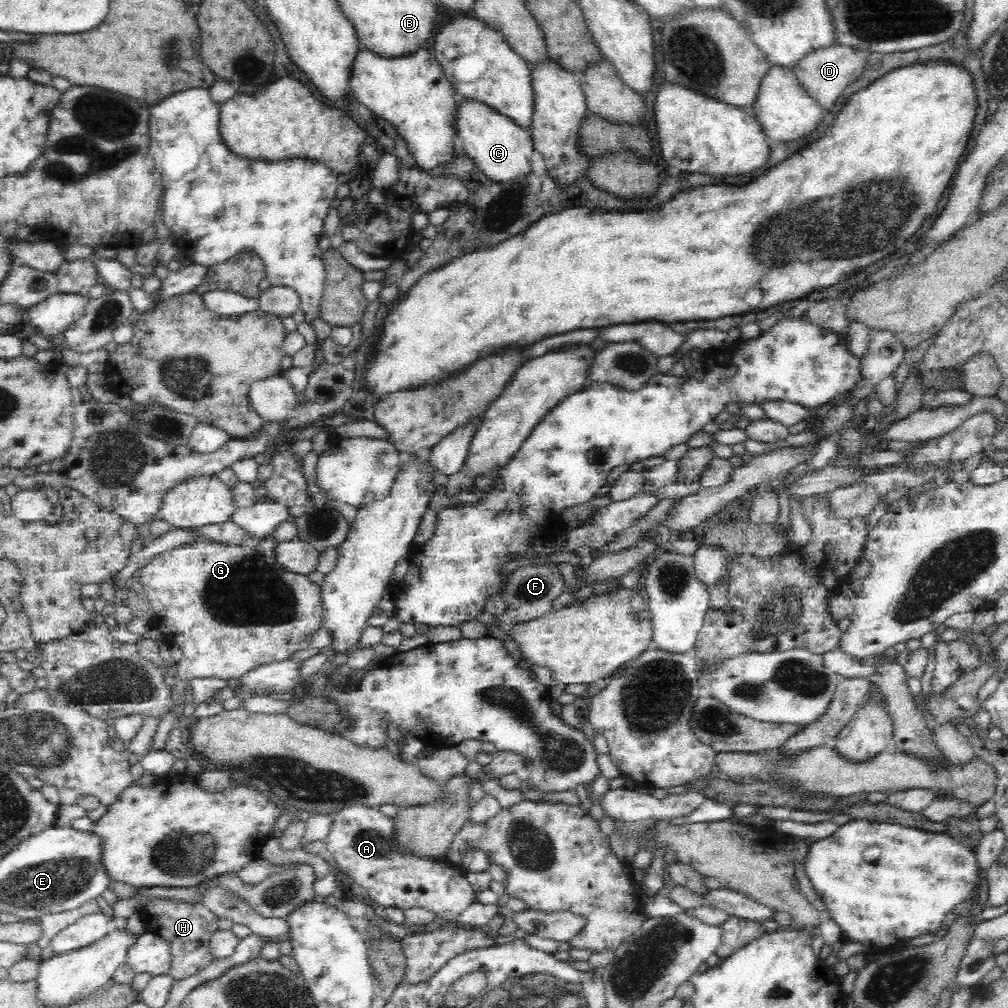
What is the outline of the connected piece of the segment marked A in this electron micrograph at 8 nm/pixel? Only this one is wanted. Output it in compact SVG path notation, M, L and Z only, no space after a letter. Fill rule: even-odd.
M358 801L343 804L330 815L331 823L328 834L324 838L325 847L343 875L352 882L360 884L369 893L368 896L374 905L400 908L402 911L408 908L422 908L436 918L456 920L466 908L477 901L477 893L466 881L465 871L462 869L456 869L456 866L449 868L439 860L414 859L413 856L404 859L398 851L394 850L391 843L393 819L384 816L377 807L369 807Z

